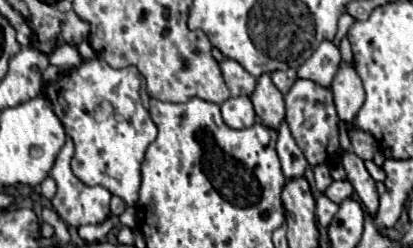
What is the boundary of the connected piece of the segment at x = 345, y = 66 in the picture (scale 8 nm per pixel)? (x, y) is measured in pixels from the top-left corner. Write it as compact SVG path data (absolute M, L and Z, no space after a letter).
M342 63L332 81L332 93L338 117L352 121L364 103L364 87L352 63Z

